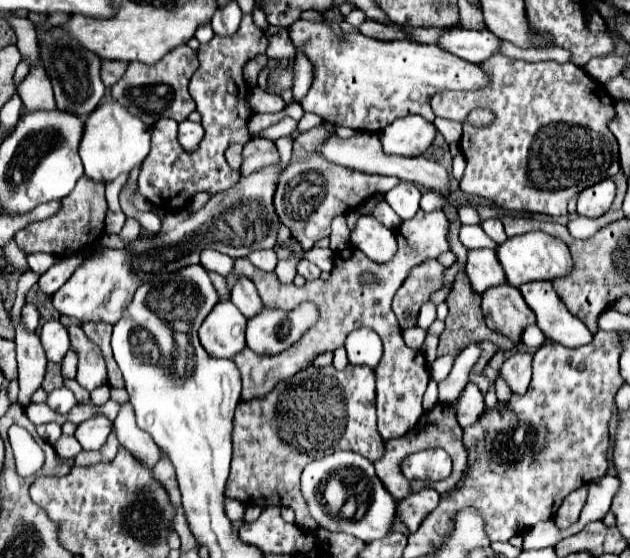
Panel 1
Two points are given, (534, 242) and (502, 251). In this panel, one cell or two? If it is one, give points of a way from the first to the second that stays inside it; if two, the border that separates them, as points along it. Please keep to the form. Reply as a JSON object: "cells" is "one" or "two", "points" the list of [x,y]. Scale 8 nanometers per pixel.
{"cells":"one","points":[[518,258]]}

